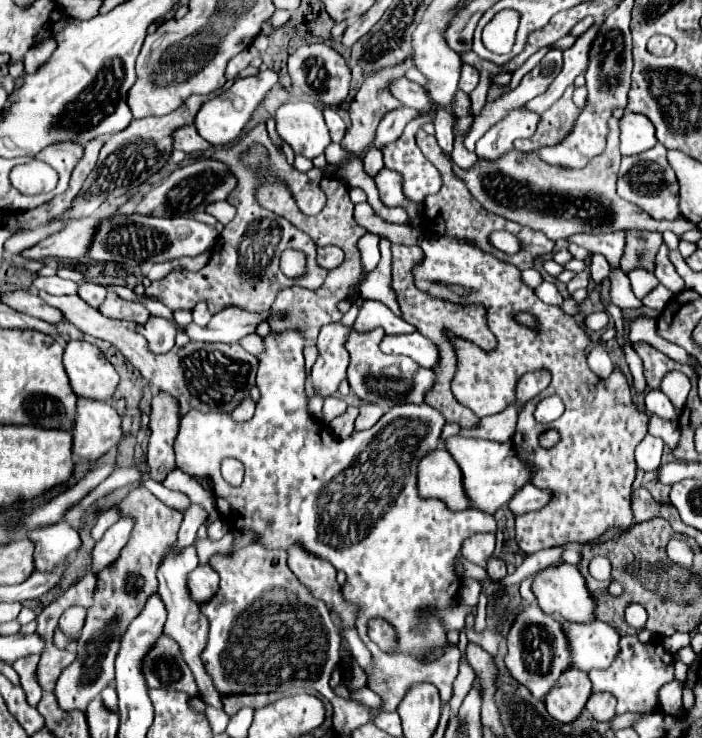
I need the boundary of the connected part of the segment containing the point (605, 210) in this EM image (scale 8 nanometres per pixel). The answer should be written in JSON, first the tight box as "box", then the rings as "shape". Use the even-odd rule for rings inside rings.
{"box":[453,119,659,241],"shape":[[[611,119],[611,133],[607,137],[607,149],[595,157],[591,165],[581,171],[555,169],[555,165],[541,163],[535,155],[523,155],[513,149],[503,161],[477,161],[469,171],[453,165],[457,177],[465,181],[471,195],[491,213],[497,213],[509,221],[531,227],[545,233],[553,241],[561,241],[575,233],[609,233],[609,231],[659,231],[659,219],[649,217],[637,205],[621,199],[615,191],[617,173],[621,165],[619,153],[619,127]],[[567,225],[567,235],[565,233]],[[571,227],[571,231],[569,231]]]}

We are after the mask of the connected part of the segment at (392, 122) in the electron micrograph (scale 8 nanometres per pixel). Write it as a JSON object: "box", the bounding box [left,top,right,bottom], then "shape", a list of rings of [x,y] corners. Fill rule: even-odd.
{"box":[373,107,417,149],"shape":[[[399,107],[399,109],[387,113],[387,117],[383,117],[383,121],[377,127],[377,135],[375,135],[373,143],[379,149],[389,143],[395,143],[401,137],[405,125],[411,121],[411,117],[415,117],[415,113],[417,113],[415,109],[407,109],[407,107]]]}

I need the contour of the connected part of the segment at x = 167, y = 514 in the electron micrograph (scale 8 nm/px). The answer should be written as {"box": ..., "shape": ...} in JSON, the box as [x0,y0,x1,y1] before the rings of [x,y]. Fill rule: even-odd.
{"box":[53,487,179,711],"shape":[[[145,487],[129,491],[121,503],[121,513],[135,515],[137,523],[133,527],[129,543],[121,549],[121,555],[99,573],[95,587],[95,603],[87,611],[87,619],[77,639],[77,657],[63,669],[53,689],[57,703],[63,711],[83,711],[91,699],[95,699],[107,685],[113,683],[113,663],[119,653],[121,637],[125,635],[129,623],[143,611],[147,597],[157,591],[157,569],[161,565],[167,545],[175,543],[179,531],[179,511],[165,507],[155,495]]]}

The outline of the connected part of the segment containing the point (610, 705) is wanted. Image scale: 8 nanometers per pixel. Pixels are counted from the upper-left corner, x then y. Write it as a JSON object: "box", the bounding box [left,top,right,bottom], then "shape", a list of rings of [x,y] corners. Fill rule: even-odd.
{"box":[587,691,615,721],"shape":[[[607,691],[593,693],[587,701],[587,711],[597,719],[597,721],[609,721],[615,715],[615,697]]]}

